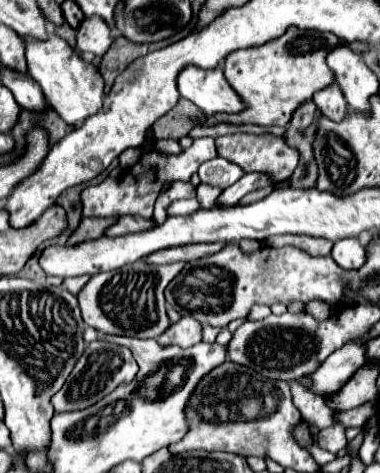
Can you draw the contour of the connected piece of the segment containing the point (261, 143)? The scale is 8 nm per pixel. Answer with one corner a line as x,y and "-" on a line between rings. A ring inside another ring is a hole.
235,133
235,135
225,135
217,137
217,155
239,165
245,173
265,173
269,175
271,181
283,181
293,175
293,169
297,167
297,153
281,141
281,137
275,135
245,135
245,133

